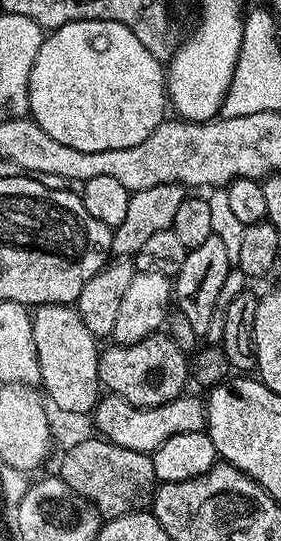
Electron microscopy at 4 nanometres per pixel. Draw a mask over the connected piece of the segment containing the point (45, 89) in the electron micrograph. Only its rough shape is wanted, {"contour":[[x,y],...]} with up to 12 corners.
{"contour":[[121,22],[44,39],[29,114],[67,148],[143,144],[167,74]]}

